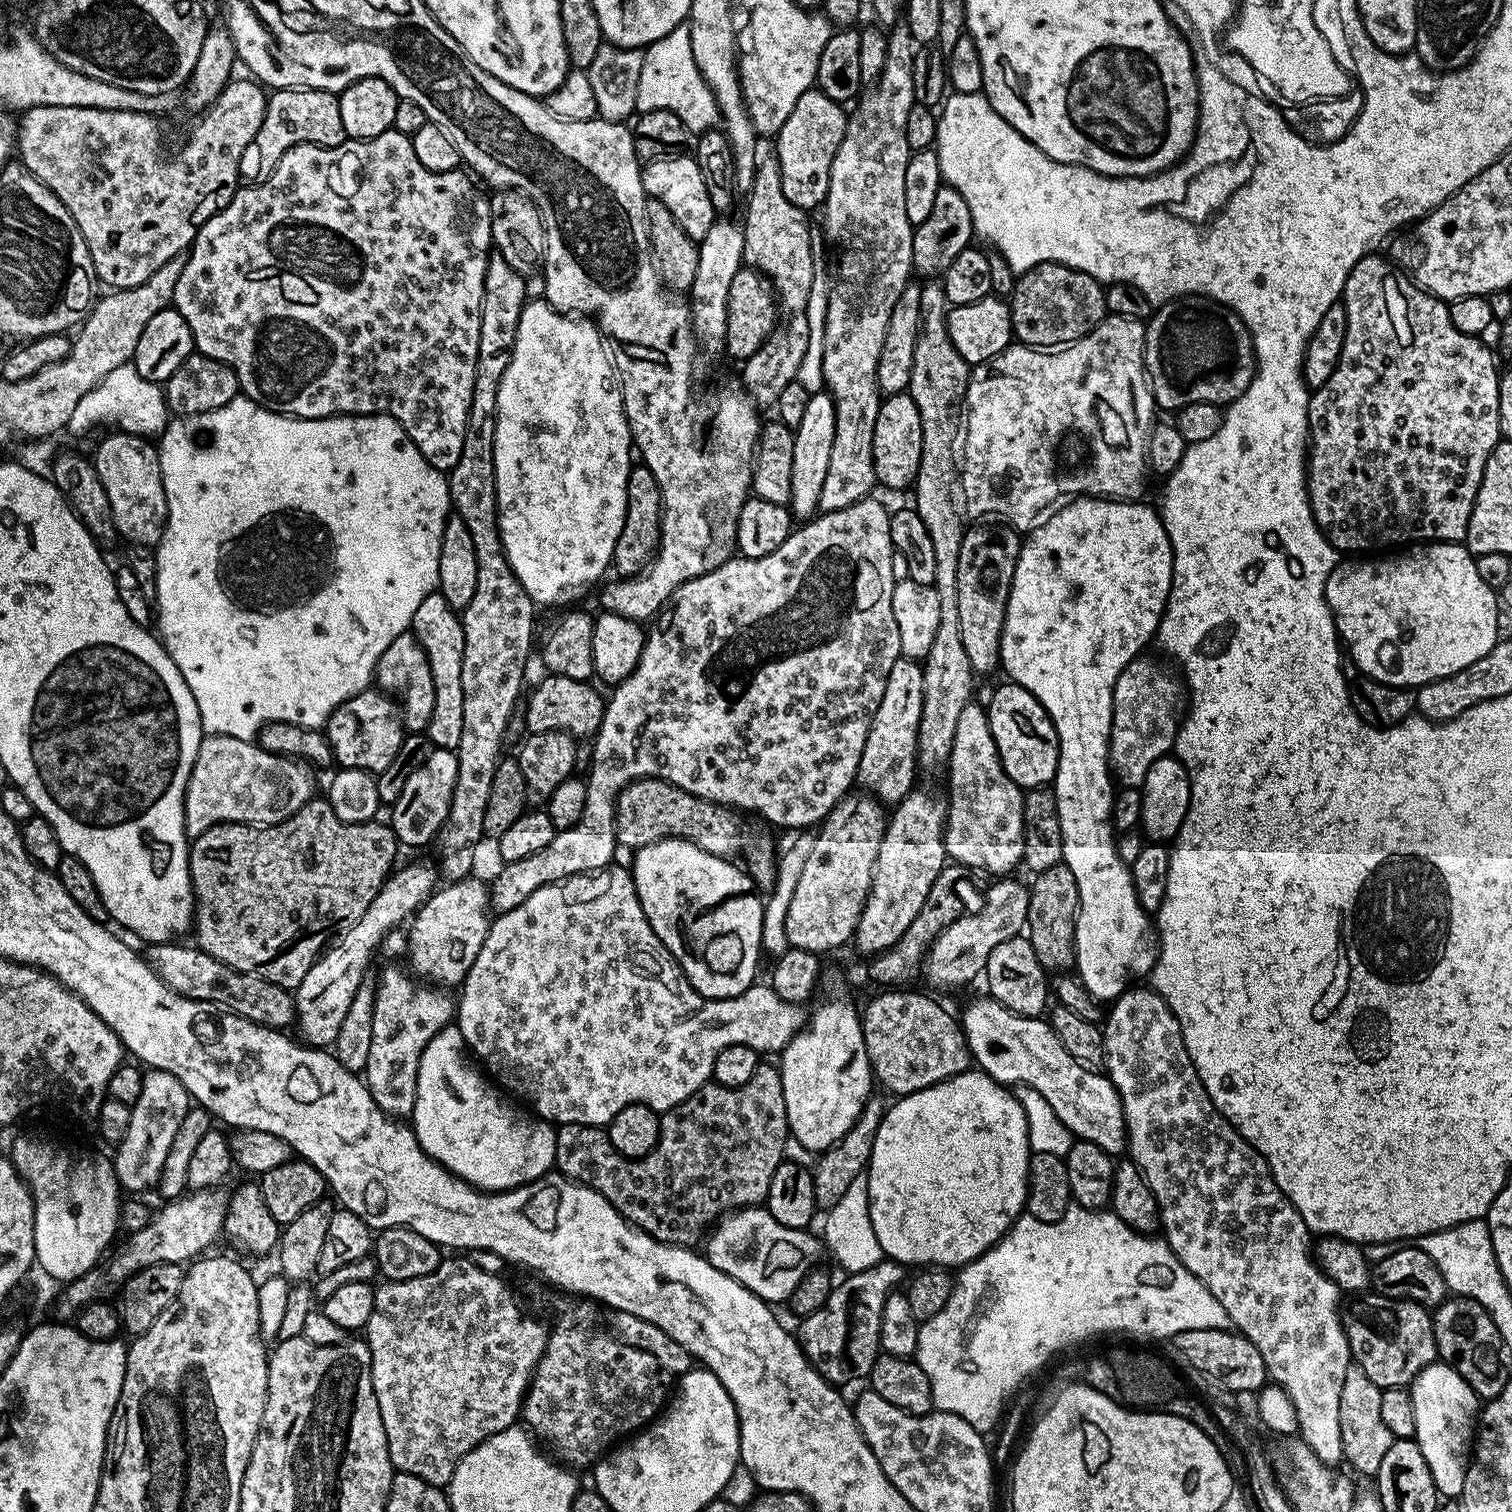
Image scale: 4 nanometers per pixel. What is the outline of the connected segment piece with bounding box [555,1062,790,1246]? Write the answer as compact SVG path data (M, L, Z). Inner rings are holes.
M761 1062L754 1070L754 1078L750 1078L746 1086L731 1088L709 1082L690 1094L690 1098L663 1113L656 1148L641 1160L629 1160L614 1150L603 1127L594 1124L559 1125L556 1128L555 1167L561 1176L602 1193L610 1206L614 1206L620 1217L633 1228L640 1228L647 1236L661 1240L663 1244L692 1246L700 1235L703 1237L709 1231L713 1222L719 1221L722 1214L760 1206L767 1201L770 1178L774 1178L774 1170L778 1170L786 1158L784 1148L789 1139L780 1069L775 1063Z

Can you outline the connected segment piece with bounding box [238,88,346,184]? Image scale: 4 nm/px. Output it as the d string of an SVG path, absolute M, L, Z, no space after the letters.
M282 88L268 96L266 114L258 134L246 146L242 162L238 162L241 181L248 184L260 184L278 166L282 154L299 144L320 144L324 148L333 148L344 143L346 137L342 126L340 97L334 92L323 92L321 88Z

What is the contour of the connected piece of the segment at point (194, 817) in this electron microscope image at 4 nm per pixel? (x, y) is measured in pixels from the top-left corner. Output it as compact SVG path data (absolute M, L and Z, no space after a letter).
M205 735L186 786L184 829L194 838L212 824L280 824L313 799L316 780L312 775L313 769L303 760L268 752L251 740Z

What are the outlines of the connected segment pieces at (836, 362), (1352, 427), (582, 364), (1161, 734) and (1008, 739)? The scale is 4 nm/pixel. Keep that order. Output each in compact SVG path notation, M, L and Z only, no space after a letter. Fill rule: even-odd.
M906 23L891 25L887 33L888 49L886 50L886 66L882 70L882 78L878 78L876 84L871 85L855 101L853 112L847 113L848 125L844 131L842 142L838 146L838 154L834 154L834 162L830 166L830 186L828 197L822 205L824 212L824 232L828 240L836 244L836 269L831 269L831 284L828 289L828 305L826 306L826 326L824 327L824 345L822 346L822 370L824 371L824 388L832 396L834 410L836 411L836 425L834 426L834 450L830 450L830 467L826 470L826 482L822 485L820 495L820 512L833 512L842 510L854 502L865 499L868 492L876 484L874 474L874 426L878 422L878 410L882 403L882 393L878 386L878 362L882 358L882 346L886 342L886 326L890 322L890 313L894 311L894 302L898 302L898 294L910 283L914 276L912 259L914 258L914 246L912 245L912 233L914 225L910 218L906 218L906 162L910 155L908 143L906 142L906 118L910 115L910 106L917 104L914 94L914 54L917 45L914 43L910 30Z
M1369 254L1364 256L1354 266L1354 270L1350 270L1350 274L1346 278L1346 286L1342 293L1342 303L1346 310L1346 342L1342 346L1342 354L1338 366L1334 370L1334 374L1330 374L1330 378L1321 388L1315 389L1311 393L1308 402L1308 435L1310 437L1310 451L1308 453L1308 501L1312 507L1312 516L1316 519L1316 524L1322 530L1322 534L1335 546L1337 553L1340 554L1360 554L1363 548L1384 548L1380 550L1388 550L1391 544L1404 544L1400 546L1408 546L1413 542L1460 542L1467 537L1468 523L1470 522L1470 514L1474 510L1474 502L1476 495L1480 489L1482 482L1482 474L1486 462L1490 458L1490 454L1495 450L1497 444L1500 443L1502 437L1500 434L1500 377L1501 373L1496 372L1496 360L1492 357L1492 352L1483 343L1483 339L1467 336L1462 334L1454 326L1454 322L1450 322L1450 314L1448 313L1448 304L1441 300L1439 296L1431 296L1420 288L1412 280L1412 277L1401 272L1387 255Z
M545 299L529 300L525 303L522 314L518 318L518 338L514 342L514 354L510 358L510 366L506 366L506 374L502 374L502 382L498 386L498 410L496 411L496 425L494 426L494 474L496 475L496 521L500 527L500 541L504 547L506 558L510 562L510 566L514 570L514 574L518 578L518 582L522 582L522 586L526 590L526 594L537 605L540 604L556 604L559 600L564 600L571 594L575 588L584 588L587 584L592 584L604 571L609 571L612 555L614 554L614 542L618 542L618 534L622 534L622 522L626 518L626 483L620 482L616 484L607 484L608 472L616 472L621 468L621 473L627 474L634 467L634 445L632 443L632 435L630 434L630 426L628 419L624 413L624 396L620 392L620 385L615 367L612 362L611 355L606 347L606 341L600 334L600 329L595 323L588 318L573 318L571 315L556 311L551 304Z
M1137 658L1131 660L1122 670L1122 674L1118 674L1118 682L1114 685L1114 698L1112 699L1112 729L1110 730L1110 742L1108 743L1108 767L1114 777L1115 783L1126 788L1140 788L1143 785L1146 774L1150 770L1150 766L1154 766L1154 762L1158 762L1158 758L1169 755L1173 751L1176 742L1176 731L1180 729L1182 723L1182 704L1180 708L1180 699L1185 699L1186 696L1185 685L1175 671L1172 673L1166 665L1159 664L1156 660L1144 659Z
M1004 682L1004 685L993 694L992 701L987 701L986 711L990 722L990 734L996 743L1000 761L1006 774L1010 774L1012 781L1021 790L1051 785L1056 779L1056 767L1060 757L1060 739L1054 730L1052 719L1046 714L1044 707L1036 701L1034 694L1027 692L1020 684Z

